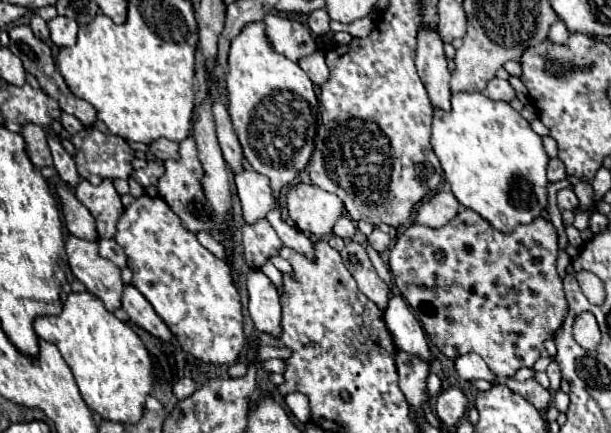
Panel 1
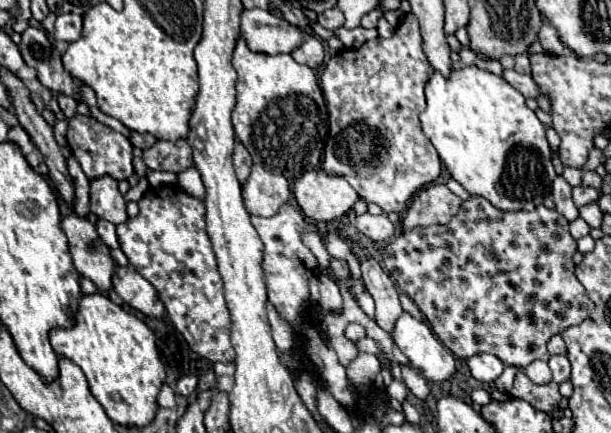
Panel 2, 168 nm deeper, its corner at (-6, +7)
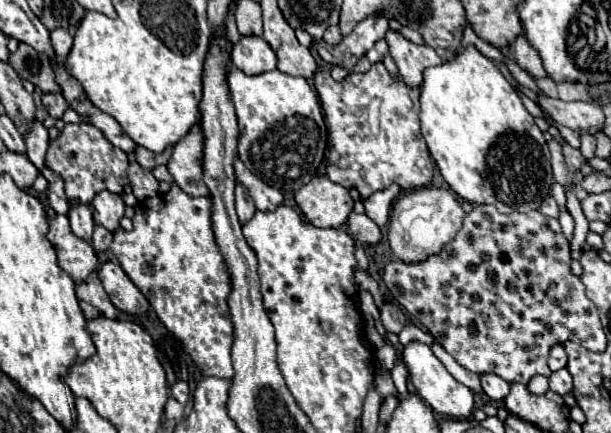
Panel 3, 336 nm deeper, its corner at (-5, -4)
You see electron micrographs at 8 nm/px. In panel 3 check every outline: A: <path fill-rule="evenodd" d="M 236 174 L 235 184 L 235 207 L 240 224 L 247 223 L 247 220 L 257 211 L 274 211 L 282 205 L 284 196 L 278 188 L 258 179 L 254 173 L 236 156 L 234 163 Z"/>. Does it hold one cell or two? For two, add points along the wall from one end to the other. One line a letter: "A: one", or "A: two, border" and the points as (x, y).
A: two, border (237, 181), (239, 180), (244, 185), (256, 209)

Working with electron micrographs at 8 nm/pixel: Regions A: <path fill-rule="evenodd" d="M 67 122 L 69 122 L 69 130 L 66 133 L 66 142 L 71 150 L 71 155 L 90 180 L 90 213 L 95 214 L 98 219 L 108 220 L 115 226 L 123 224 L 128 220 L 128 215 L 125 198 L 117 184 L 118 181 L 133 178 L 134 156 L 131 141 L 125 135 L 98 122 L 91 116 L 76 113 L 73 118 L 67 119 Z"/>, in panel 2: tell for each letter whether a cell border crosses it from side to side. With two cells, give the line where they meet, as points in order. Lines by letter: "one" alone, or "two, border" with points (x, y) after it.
A: two, border (90, 180), (94, 177), (108, 175), (117, 181)

